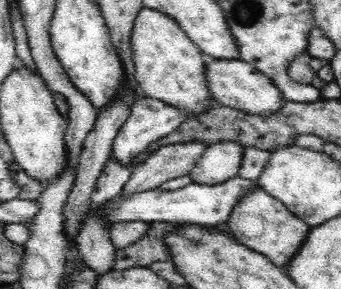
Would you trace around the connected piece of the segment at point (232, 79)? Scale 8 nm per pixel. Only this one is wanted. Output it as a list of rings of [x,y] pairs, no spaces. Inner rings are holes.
[[[207,59],[205,67],[207,88],[212,99],[218,105],[232,107],[251,115],[269,117],[275,115],[283,107],[281,90],[273,84],[271,78],[256,70],[255,66],[245,63],[240,59]]]

